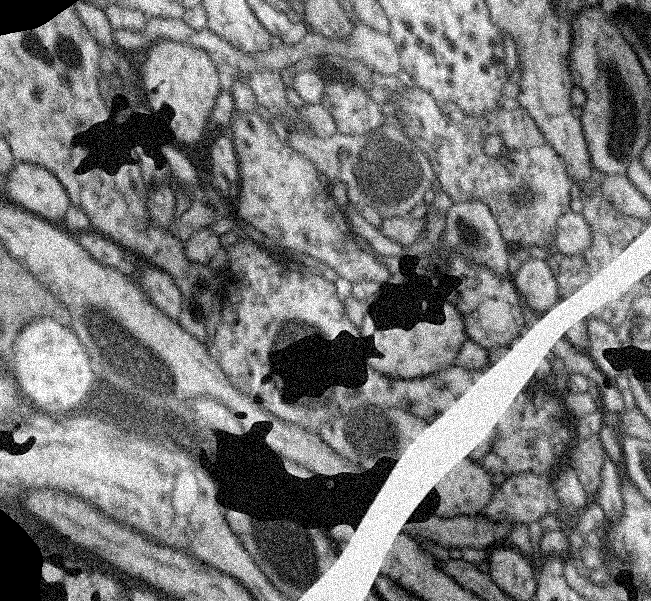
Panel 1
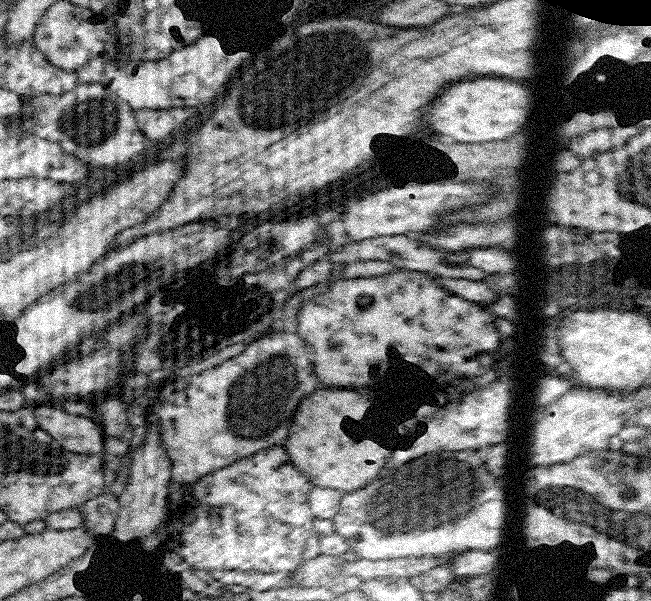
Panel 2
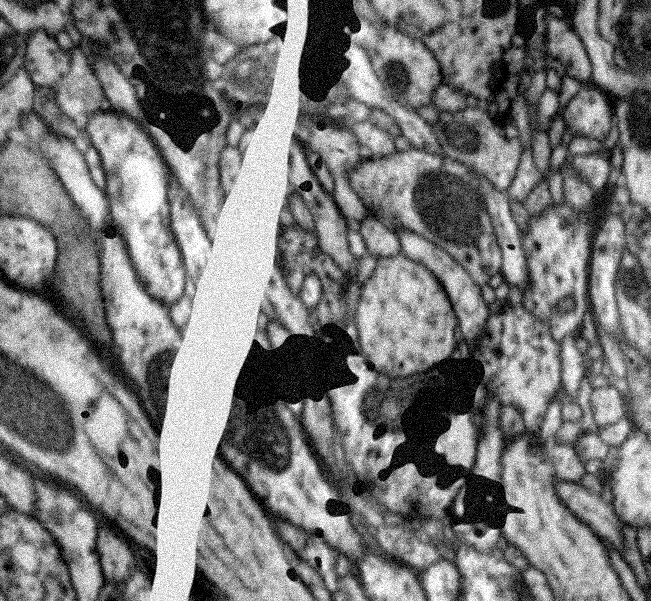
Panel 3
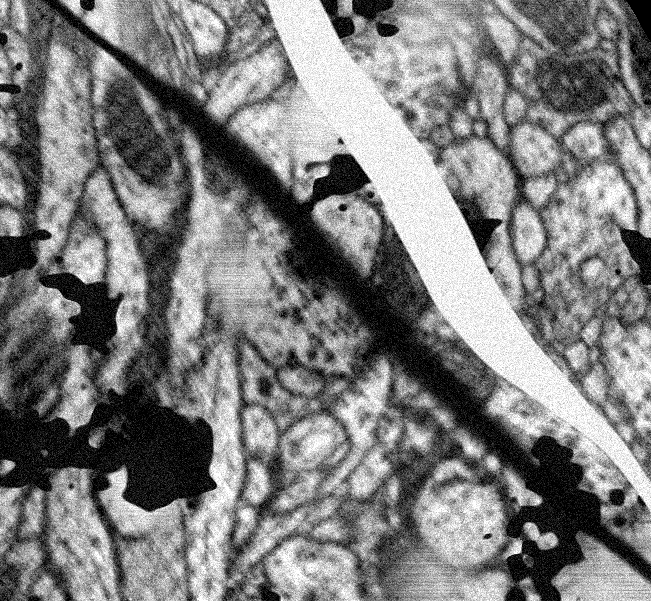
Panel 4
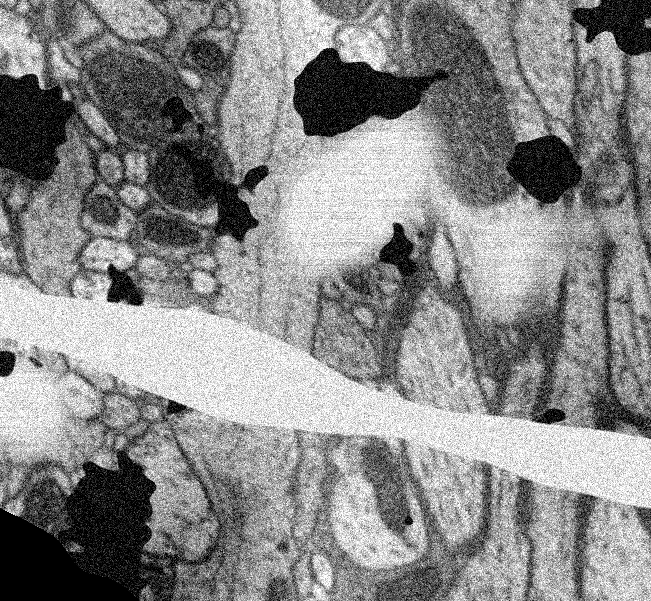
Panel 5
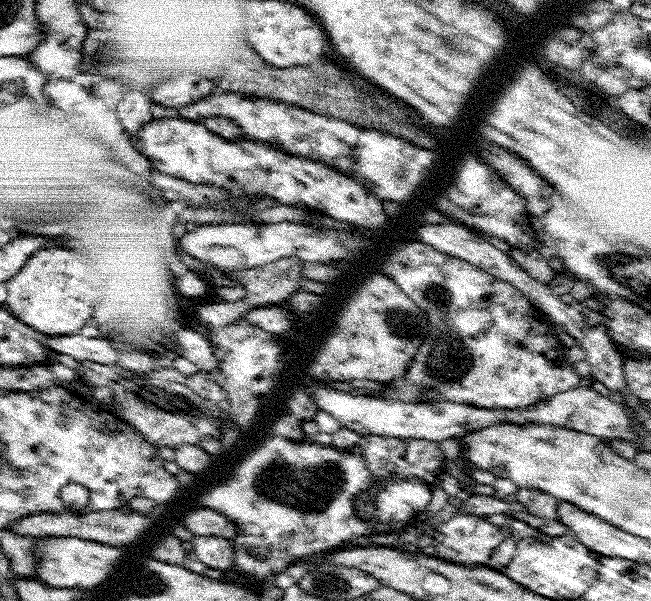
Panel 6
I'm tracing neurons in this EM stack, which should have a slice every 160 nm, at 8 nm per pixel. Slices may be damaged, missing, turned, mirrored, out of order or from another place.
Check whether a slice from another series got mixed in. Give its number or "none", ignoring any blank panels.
5

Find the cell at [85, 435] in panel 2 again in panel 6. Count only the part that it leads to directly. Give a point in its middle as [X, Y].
[650, 381]

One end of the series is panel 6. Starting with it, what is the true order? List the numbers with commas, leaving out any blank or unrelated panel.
6, 3, 2, 4, 1

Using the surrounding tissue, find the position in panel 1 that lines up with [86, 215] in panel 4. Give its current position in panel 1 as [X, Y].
[212, 560]

